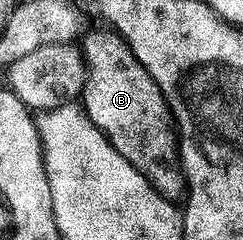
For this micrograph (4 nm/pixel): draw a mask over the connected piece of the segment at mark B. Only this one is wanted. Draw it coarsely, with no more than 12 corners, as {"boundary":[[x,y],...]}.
{"boundary":[[87,29],[81,109],[181,199],[170,106],[121,34]]}

